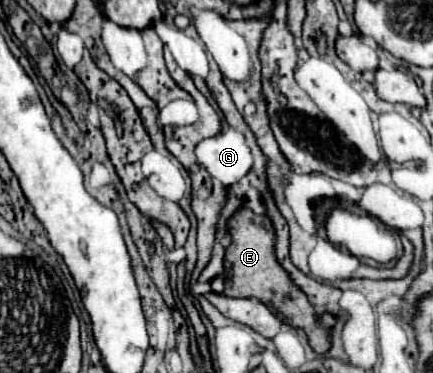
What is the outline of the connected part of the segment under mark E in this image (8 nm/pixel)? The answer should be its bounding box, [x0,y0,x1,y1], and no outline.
[225,207,331,353]

